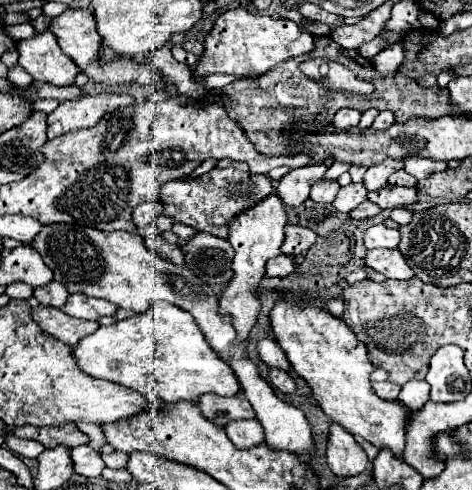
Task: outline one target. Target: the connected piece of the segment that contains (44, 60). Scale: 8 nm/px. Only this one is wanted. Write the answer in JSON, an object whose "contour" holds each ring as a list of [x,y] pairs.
{"contour":[[[50,30],[38,32],[32,38],[20,40],[16,48],[20,52],[18,64],[28,74],[32,74],[36,82],[48,82],[54,86],[70,86],[74,84],[76,74],[80,72],[74,60],[60,50],[56,36]]]}

